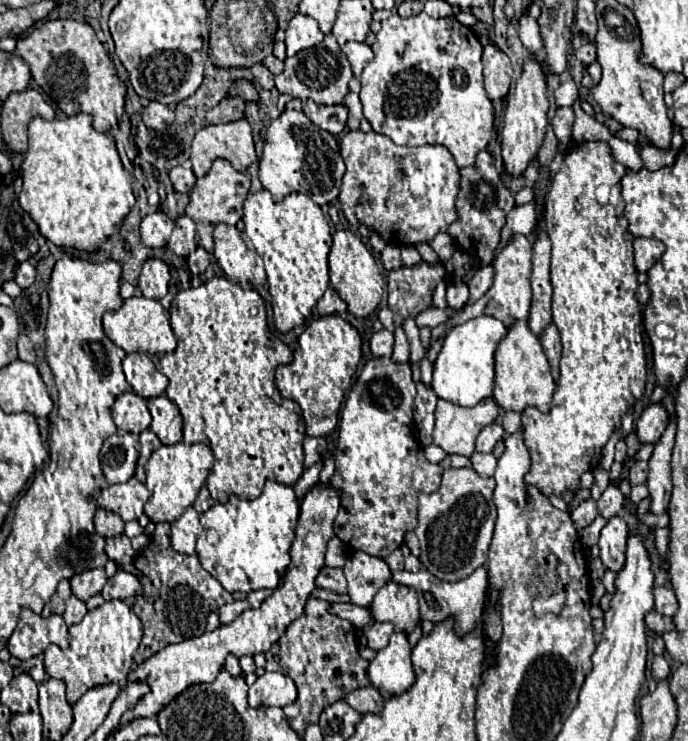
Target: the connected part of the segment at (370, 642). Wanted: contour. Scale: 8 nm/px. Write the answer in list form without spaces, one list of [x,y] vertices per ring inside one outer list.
[[[373,622],[371,626],[365,628],[365,638],[367,638],[367,646],[371,650],[381,650],[387,646],[389,636],[393,634],[393,626],[391,622]]]

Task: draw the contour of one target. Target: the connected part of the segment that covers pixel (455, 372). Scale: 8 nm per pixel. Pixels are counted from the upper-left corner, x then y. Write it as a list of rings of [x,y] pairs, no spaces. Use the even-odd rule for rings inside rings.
[[[491,316],[473,318],[465,324],[455,326],[443,344],[443,350],[437,356],[433,366],[431,388],[439,398],[445,398],[457,406],[475,406],[483,398],[493,394],[495,384],[495,348],[507,334],[507,326]]]

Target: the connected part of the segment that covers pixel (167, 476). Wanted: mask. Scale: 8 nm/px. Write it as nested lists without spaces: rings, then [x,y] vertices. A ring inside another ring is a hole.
[[[171,444],[171,446],[161,446],[159,450],[155,450],[151,454],[151,458],[145,464],[145,472],[147,472],[147,480],[145,486],[151,490],[151,498],[147,500],[145,506],[145,514],[151,522],[175,522],[185,508],[189,508],[201,486],[205,484],[209,472],[213,466],[213,454],[211,448],[205,444]]]

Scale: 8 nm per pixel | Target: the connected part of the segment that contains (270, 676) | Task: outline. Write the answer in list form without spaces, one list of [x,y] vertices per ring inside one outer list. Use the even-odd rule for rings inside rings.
[[[265,672],[249,688],[249,706],[277,706],[283,708],[297,698],[295,682],[281,672]]]

